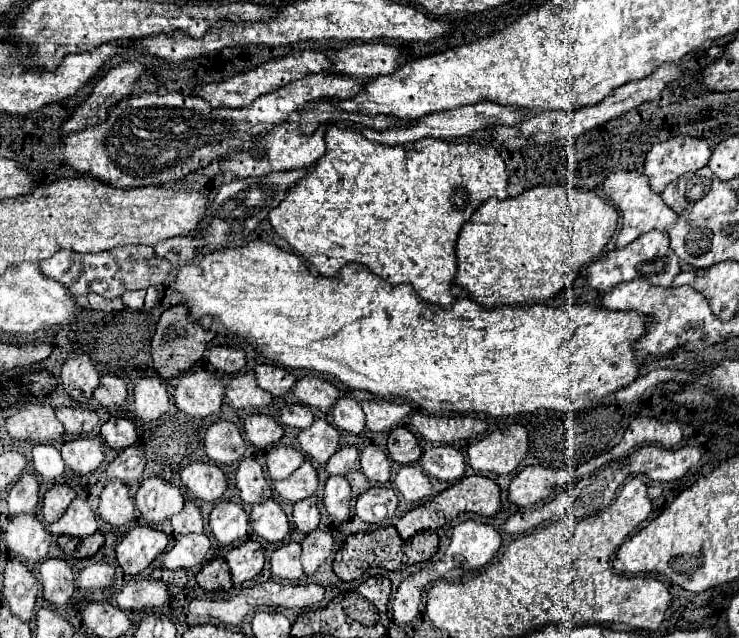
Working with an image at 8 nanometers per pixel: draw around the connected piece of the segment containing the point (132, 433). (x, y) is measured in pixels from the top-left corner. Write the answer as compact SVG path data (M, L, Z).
M110 418L108 422L102 424L100 432L102 432L102 440L112 450L124 450L136 442L136 428L130 420L124 418Z

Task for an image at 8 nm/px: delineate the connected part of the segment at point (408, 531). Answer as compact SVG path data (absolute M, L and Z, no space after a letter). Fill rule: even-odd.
M466 476L462 482L452 484L450 488L446 488L444 492L434 496L424 506L418 506L418 508L406 512L396 522L396 530L402 540L410 540L420 530L438 530L440 526L444 526L448 520L456 518L462 512L476 512L480 516L494 516L500 512L500 498L502 498L500 486L494 480L484 478L484 476Z

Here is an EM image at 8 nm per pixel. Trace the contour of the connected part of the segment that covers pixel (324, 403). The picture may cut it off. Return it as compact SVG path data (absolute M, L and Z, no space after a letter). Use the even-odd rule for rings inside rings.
M304 376L296 382L292 392L302 404L318 410L330 410L338 400L338 388L318 376Z

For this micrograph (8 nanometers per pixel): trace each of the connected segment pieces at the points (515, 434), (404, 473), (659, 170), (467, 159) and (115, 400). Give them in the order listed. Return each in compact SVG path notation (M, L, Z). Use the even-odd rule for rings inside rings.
M522 424L494 430L486 438L468 446L468 464L476 472L510 474L528 452L528 432Z
M404 466L394 476L394 484L396 484L396 492L406 502L420 502L420 500L428 498L430 496L430 490L432 490L430 478L418 466Z
M676 136L652 146L646 154L644 174L650 178L652 190L662 192L678 176L704 168L710 154L706 142L692 136Z
M338 124L326 126L324 140L326 154L270 212L268 218L276 234L314 264L322 276L334 278L344 264L358 262L392 286L412 284L422 300L450 306L454 302L450 282L456 276L454 244L462 222L466 222L488 198L508 198L508 172L500 154L492 146L438 138L388 146L366 140L356 128L344 128Z
M102 376L98 390L94 390L94 398L102 406L122 406L128 398L126 382L116 376Z

